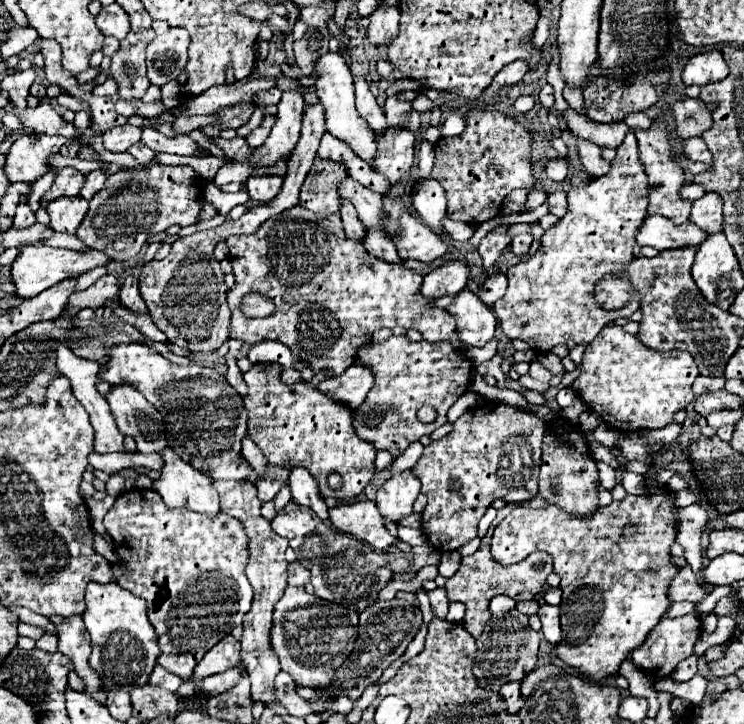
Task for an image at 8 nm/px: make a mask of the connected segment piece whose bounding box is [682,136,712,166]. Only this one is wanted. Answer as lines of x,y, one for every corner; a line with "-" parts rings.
700,136
694,138
694,146
684,146
682,152
684,152
690,160
700,160
700,162
704,162
706,166
710,166
710,162
712,162
712,154
710,154
706,142
702,142

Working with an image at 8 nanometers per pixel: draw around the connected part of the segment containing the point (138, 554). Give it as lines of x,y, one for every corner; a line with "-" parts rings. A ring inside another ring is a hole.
136,488
116,498
114,506
104,516
104,528
112,536
120,558
128,562
128,572
120,576
118,584
148,602
150,624
156,634
160,634
158,646
162,654
158,656
158,664
182,680
190,680
202,656
234,626
242,624
242,616
250,610
252,586
244,572
248,562
248,538
242,522
226,514
206,516
190,510
170,510
164,506
158,492
-
196,600
210,600
210,616
194,616

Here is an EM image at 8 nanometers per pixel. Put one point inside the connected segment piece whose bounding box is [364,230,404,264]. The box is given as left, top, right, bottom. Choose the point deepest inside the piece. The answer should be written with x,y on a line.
376,243

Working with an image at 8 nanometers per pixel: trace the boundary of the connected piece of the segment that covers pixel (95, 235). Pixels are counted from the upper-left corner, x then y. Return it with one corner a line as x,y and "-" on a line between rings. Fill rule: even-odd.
150,164
138,174
138,182
130,182
122,190
100,190
90,198
90,210
82,220
76,236
92,250
104,252
114,262
134,260
148,238
180,224
194,224
204,204
202,188
194,184
194,170
190,166
164,166

